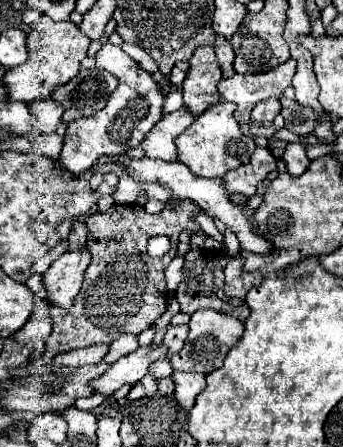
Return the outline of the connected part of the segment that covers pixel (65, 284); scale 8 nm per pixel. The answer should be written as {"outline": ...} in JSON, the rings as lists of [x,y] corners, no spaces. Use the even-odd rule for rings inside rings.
{"outline":[[[82,246],[74,252],[66,252],[56,258],[44,274],[44,286],[48,290],[48,300],[64,308],[72,306],[74,298],[80,292],[84,270],[92,262],[88,246]]]}

